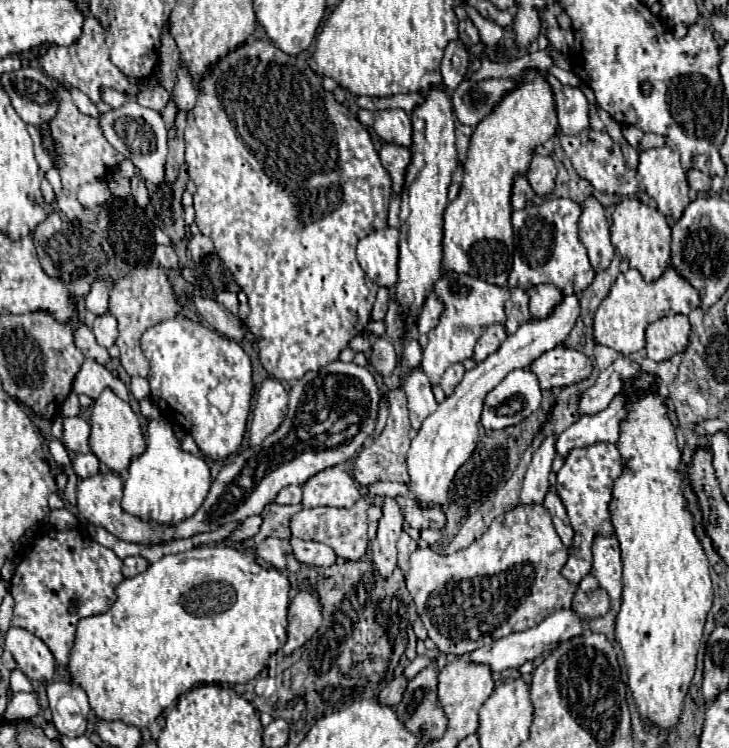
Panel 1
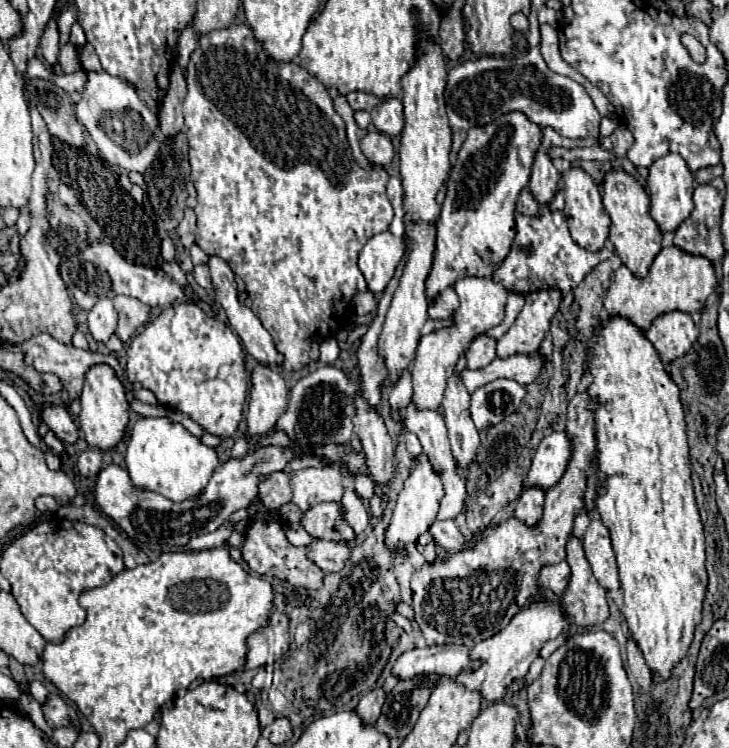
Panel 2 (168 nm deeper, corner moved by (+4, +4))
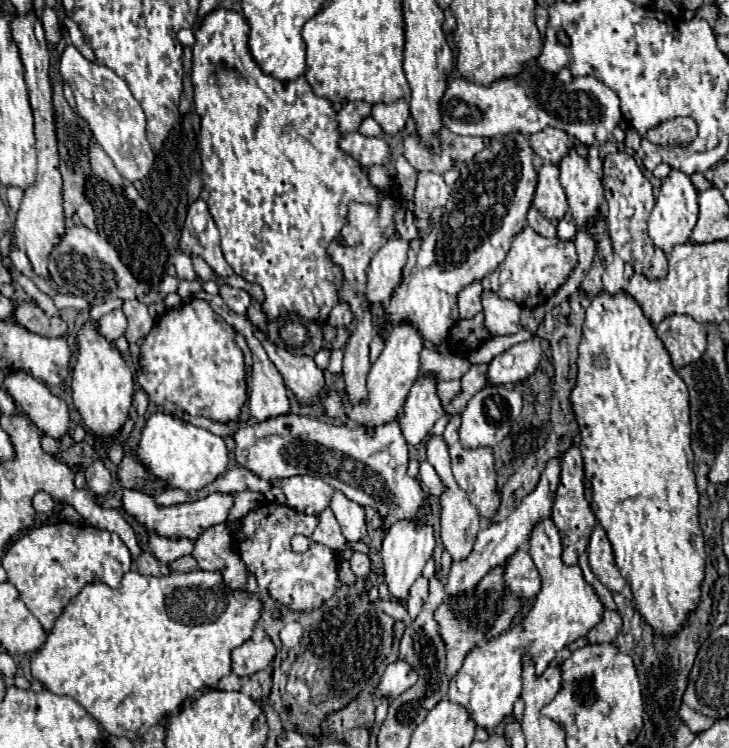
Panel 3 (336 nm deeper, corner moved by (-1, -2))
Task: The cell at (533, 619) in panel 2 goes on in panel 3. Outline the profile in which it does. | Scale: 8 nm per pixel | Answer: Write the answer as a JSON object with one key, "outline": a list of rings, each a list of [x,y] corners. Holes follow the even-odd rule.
{"outline":[[[552,520],[538,524],[538,532],[530,536],[530,556],[542,578],[542,588],[532,610],[510,632],[486,642],[484,646],[472,648],[458,674],[450,680],[450,702],[464,706],[478,728],[494,730],[506,716],[512,714],[512,706],[522,690],[520,674],[524,652],[532,652],[536,672],[542,674],[554,660],[556,652],[580,636],[586,636],[604,614],[604,604],[596,596],[594,588],[584,580],[580,566],[568,566],[562,562],[562,540]]]}

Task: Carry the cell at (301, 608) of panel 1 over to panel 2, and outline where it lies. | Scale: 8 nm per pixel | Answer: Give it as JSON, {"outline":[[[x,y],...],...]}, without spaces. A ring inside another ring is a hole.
{"outline":[[[273,612],[269,624],[249,636],[249,652],[245,668],[259,668],[273,664],[289,648],[289,618],[285,612]]]}

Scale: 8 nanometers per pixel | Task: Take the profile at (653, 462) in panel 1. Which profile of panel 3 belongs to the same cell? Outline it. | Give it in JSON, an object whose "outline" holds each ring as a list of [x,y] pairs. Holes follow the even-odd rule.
{"outline":[[[620,290],[614,296],[600,292],[588,306],[578,346],[578,378],[570,400],[580,430],[584,484],[590,506],[608,534],[618,570],[632,586],[638,612],[654,628],[670,632],[698,604],[706,558],[704,536],[698,524],[698,490],[692,472],[688,390],[674,370],[662,340],[656,336],[656,328],[628,292]]]}

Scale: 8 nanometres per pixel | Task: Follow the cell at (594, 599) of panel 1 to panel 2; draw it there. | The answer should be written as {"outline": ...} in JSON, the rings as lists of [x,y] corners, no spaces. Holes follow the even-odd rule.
{"outline":[[[571,536],[565,550],[571,566],[571,582],[563,594],[565,612],[577,626],[601,624],[609,616],[609,606],[605,600],[605,588],[601,588],[593,578],[583,552],[583,542]]]}

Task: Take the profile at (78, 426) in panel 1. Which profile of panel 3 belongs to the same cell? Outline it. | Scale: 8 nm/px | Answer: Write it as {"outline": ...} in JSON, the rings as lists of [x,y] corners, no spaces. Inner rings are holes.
{"outline":[[[20,370],[4,378],[4,388],[18,408],[44,434],[60,440],[68,432],[68,406],[64,400],[54,396],[42,380]]]}

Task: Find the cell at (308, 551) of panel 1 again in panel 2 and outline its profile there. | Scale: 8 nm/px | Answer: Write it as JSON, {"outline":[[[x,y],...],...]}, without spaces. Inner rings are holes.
{"outline":[[[313,540],[309,544],[307,558],[315,562],[323,572],[337,572],[345,562],[349,562],[349,548],[345,544]]]}

